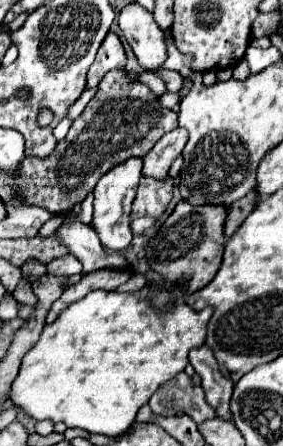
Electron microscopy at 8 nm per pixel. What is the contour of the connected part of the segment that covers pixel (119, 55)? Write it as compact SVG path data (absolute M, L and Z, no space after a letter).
M109 31L109 35L105 37L105 41L101 43L101 47L97 51L97 57L95 57L93 65L89 67L87 87L97 87L107 71L125 67L125 61L127 61L125 51L123 51L123 45L121 45L117 33Z

